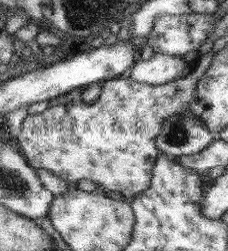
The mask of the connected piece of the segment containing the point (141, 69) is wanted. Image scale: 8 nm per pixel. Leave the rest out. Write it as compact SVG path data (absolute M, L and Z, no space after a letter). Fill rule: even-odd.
M155 53L149 59L138 61L128 75L138 82L164 85L178 79L188 65L182 57Z

